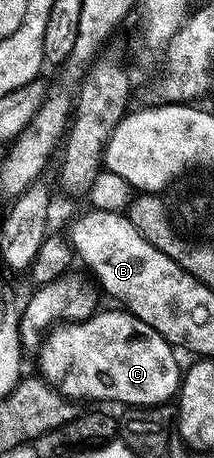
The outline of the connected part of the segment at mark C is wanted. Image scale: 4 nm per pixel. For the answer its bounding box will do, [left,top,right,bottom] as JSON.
[38,310,182,408]

